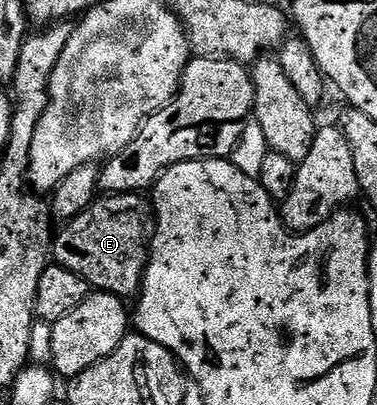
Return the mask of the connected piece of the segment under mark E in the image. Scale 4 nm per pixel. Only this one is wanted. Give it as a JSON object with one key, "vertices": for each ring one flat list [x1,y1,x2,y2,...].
{"vertices":[[142,193,137,194,107,194,96,197,95,202,85,212,66,223,63,231,53,238,53,258,58,265,69,272,81,276,87,281,88,287,104,294,115,294,124,300,131,300,142,291,143,273,147,271,149,261,149,226,146,218,152,217,153,210]]}

